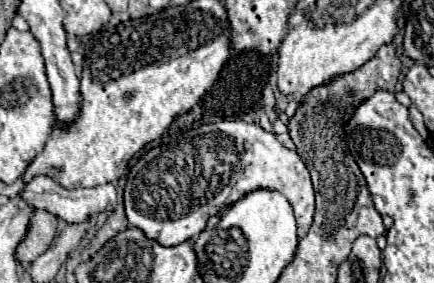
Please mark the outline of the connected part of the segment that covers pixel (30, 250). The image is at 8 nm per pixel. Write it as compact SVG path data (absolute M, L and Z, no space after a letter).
M34 209L30 231L28 231L26 239L18 245L16 259L22 265L28 265L30 261L34 261L42 253L46 253L56 237L56 231L58 231L58 219L48 211Z

